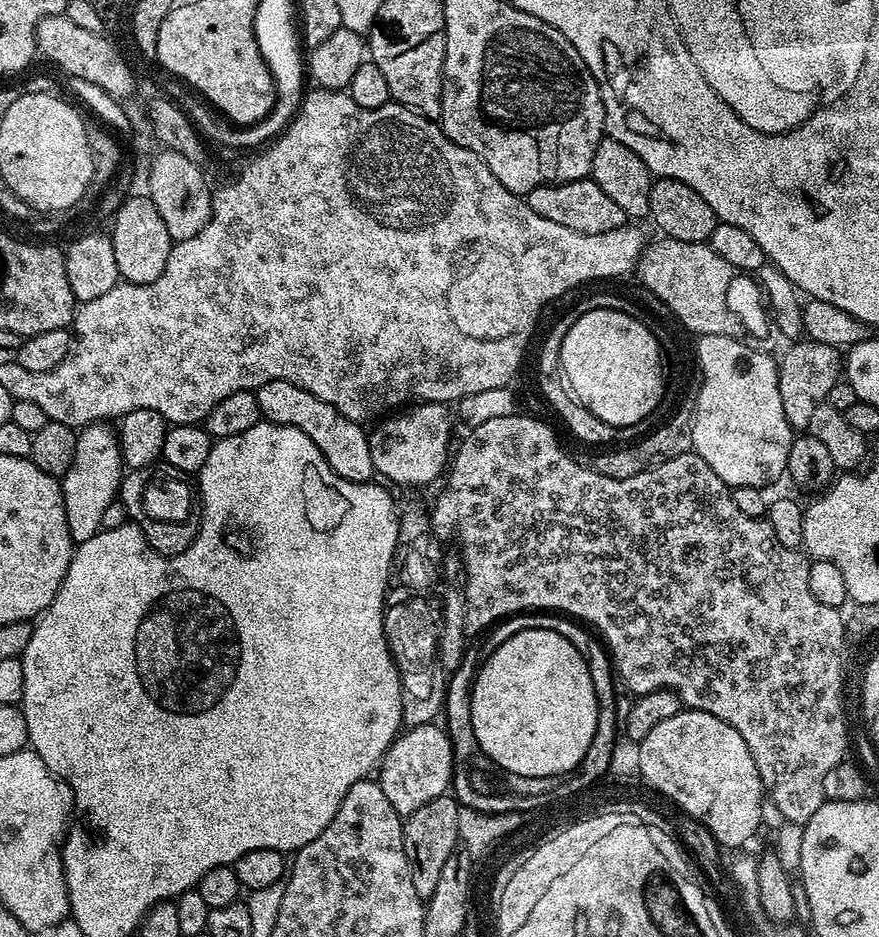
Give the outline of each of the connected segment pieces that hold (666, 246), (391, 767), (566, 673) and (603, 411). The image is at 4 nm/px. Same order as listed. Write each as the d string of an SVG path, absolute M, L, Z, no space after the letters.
M661 237L645 247L636 266L635 277L678 318L695 337L716 334L739 339L744 333L740 318L730 312L726 292L736 275L730 262L718 256L709 243L680 242Z
M439 723L423 724L401 731L378 765L378 783L382 794L386 794L390 806L394 806L394 810L401 818L408 817L431 799L436 799L449 791L452 760L454 753L451 738Z
M524 629L514 634L483 657L471 693L470 714L476 747L512 778L567 777L580 767L598 726L598 693L594 690L594 682L590 682L590 670L586 670L582 654L578 654L561 634L546 629Z
M594 309L590 310L589 313L582 314L582 316L574 322L574 326L570 328L570 332L566 334L566 338L562 341L561 364L565 371L566 378L569 380L569 385L573 388L573 394L585 405L585 407L600 418L602 422L610 423L619 430L626 430L631 424L640 423L644 419L651 417L654 413L652 411L660 404L660 395L662 398L666 392L666 370L664 374L664 364L660 361L662 347L657 333L655 331L651 332L643 322L643 319L636 319L631 317L629 313L619 312L618 310Z

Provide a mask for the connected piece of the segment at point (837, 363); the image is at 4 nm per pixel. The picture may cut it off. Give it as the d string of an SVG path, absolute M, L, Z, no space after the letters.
M807 338L789 343L778 360L778 394L782 394L782 410L793 430L806 430L818 406L827 401L830 389L842 378L842 352L834 346Z

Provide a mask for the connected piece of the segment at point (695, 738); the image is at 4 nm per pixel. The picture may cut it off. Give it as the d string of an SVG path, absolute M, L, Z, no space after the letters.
M684 708L674 718L666 718L666 722L658 722L646 738L638 741L636 760L638 772L647 773L656 787L663 789L666 793L684 804L688 811L700 816L704 823L712 827L716 832L716 838L726 841L725 849L732 850L740 848L760 828L760 819L764 816L764 804L766 808L766 793L764 783L760 780L758 766L754 766L754 758L738 730L722 718L714 718L714 714L706 714L702 710Z

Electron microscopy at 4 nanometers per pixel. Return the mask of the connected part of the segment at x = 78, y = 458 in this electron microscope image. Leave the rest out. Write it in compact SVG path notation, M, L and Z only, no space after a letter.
M101 422L79 429L74 462L62 478L60 489L66 506L66 522L76 544L94 538L94 534L101 531L102 514L106 506L117 503L120 480L126 471L124 460L120 457L120 437L108 428L111 427Z

